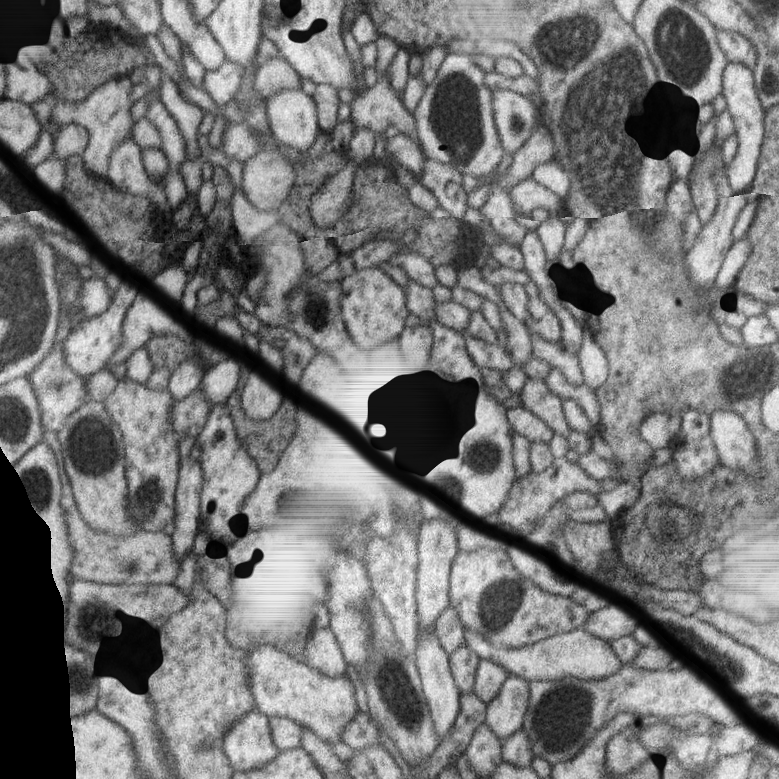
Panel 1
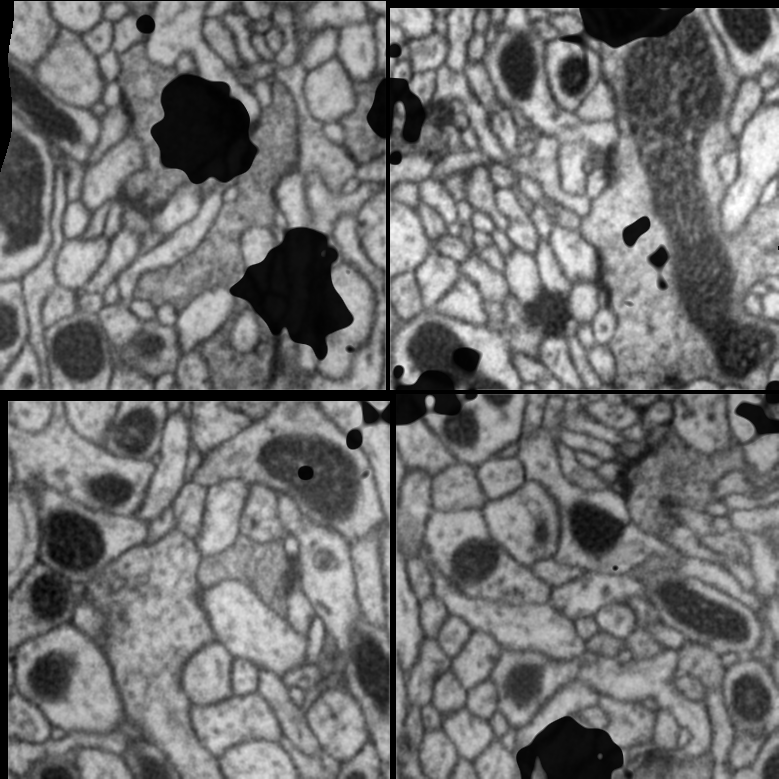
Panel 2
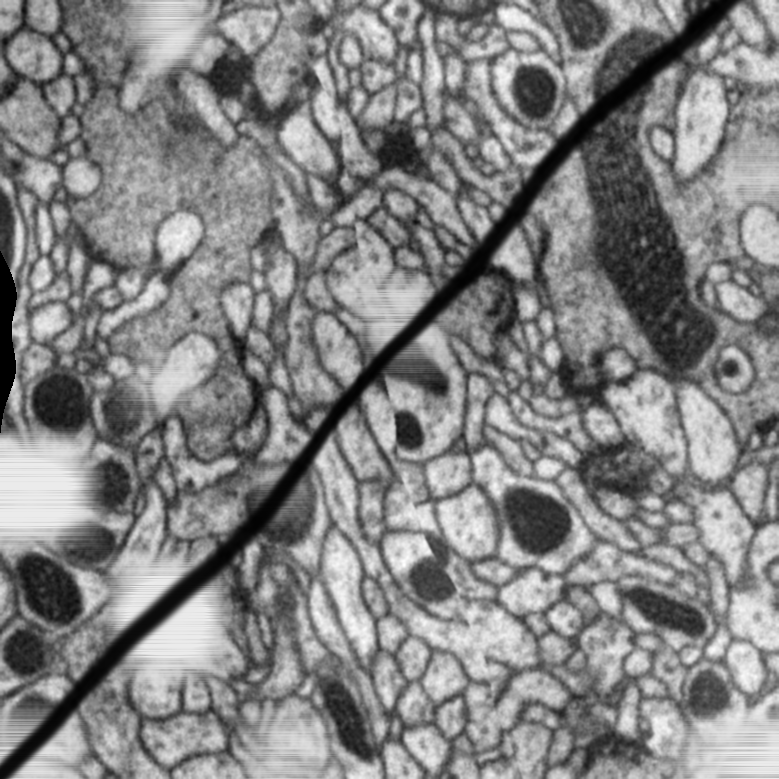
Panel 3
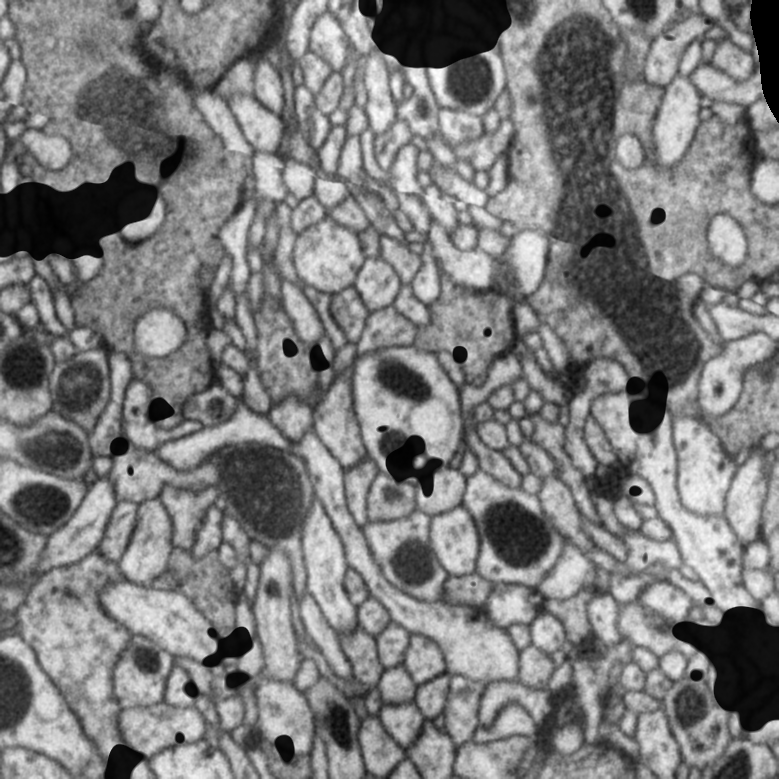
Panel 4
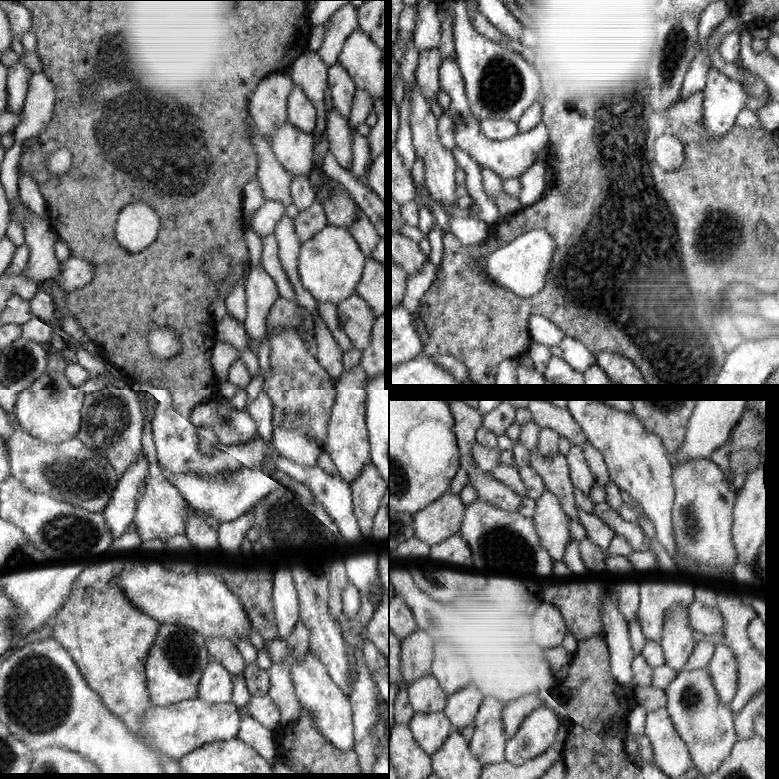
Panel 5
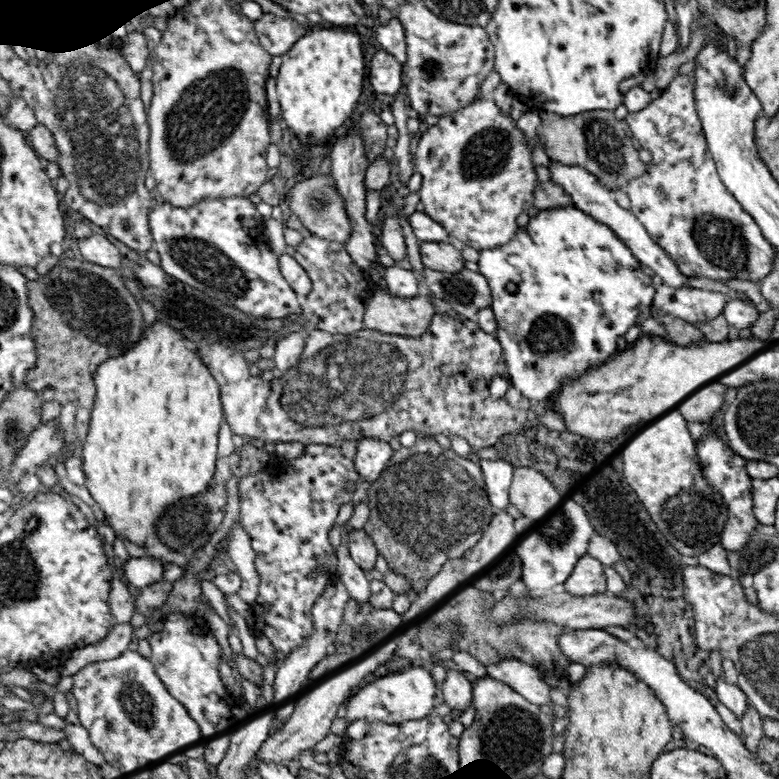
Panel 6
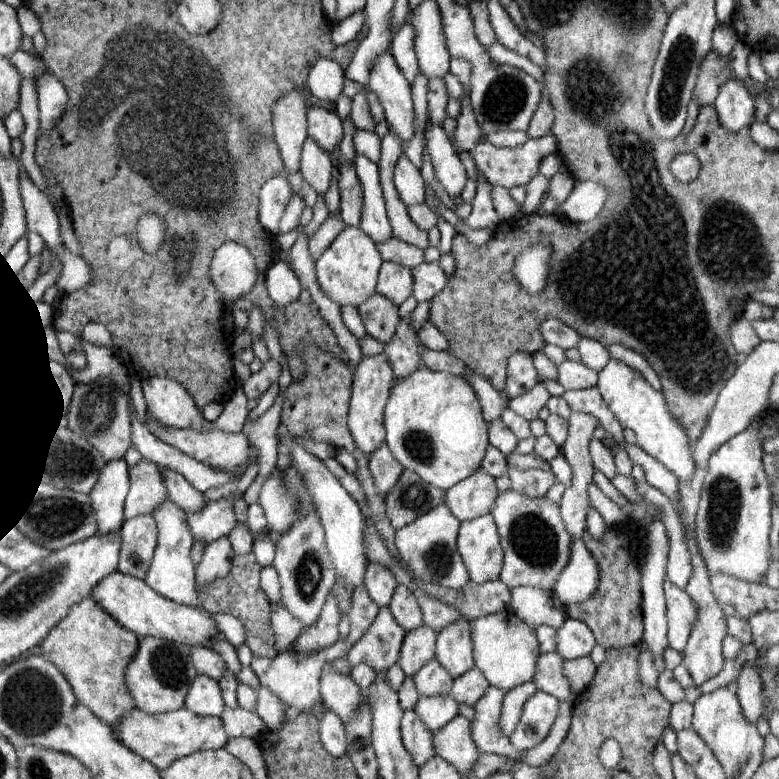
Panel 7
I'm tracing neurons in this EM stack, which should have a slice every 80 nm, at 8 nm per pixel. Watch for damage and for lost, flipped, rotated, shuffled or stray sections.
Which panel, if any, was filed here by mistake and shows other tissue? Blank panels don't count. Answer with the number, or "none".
6

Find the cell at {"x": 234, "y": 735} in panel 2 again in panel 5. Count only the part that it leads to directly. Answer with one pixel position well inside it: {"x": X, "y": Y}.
{"x": 178, "y": 730}

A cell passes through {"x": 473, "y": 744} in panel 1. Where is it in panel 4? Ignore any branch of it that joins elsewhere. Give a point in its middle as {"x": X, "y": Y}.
{"x": 397, "y": 688}

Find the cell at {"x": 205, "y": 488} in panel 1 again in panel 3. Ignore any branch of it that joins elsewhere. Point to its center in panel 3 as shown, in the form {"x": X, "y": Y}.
{"x": 190, "y": 474}

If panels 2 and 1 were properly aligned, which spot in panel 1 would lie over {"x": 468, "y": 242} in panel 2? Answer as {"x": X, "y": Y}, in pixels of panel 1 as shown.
{"x": 449, "y": 302}

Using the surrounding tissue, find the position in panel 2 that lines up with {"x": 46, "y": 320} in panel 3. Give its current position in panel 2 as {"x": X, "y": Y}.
{"x": 71, "y": 266}

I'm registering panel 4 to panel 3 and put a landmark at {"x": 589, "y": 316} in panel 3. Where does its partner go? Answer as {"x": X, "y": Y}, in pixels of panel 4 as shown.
{"x": 583, "y": 336}

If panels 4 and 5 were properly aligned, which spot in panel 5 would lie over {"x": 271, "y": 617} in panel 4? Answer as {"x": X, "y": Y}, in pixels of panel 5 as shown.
{"x": 307, "y": 598}

